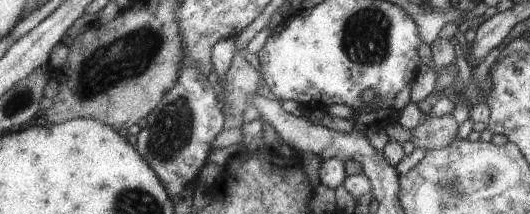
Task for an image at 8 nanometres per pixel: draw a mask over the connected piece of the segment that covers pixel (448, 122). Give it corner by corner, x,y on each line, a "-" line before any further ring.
453,113
440,117
428,115
412,130
411,140
416,147
423,147
426,150
442,149
458,138
460,126

